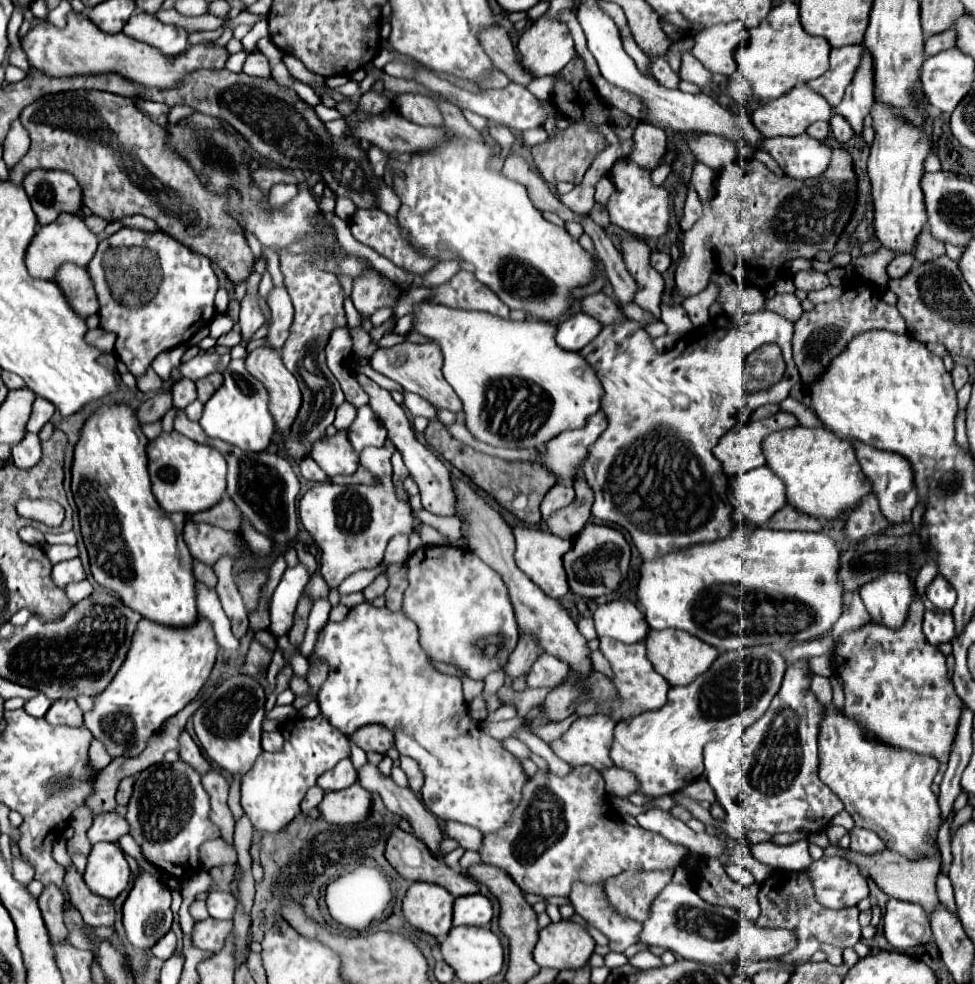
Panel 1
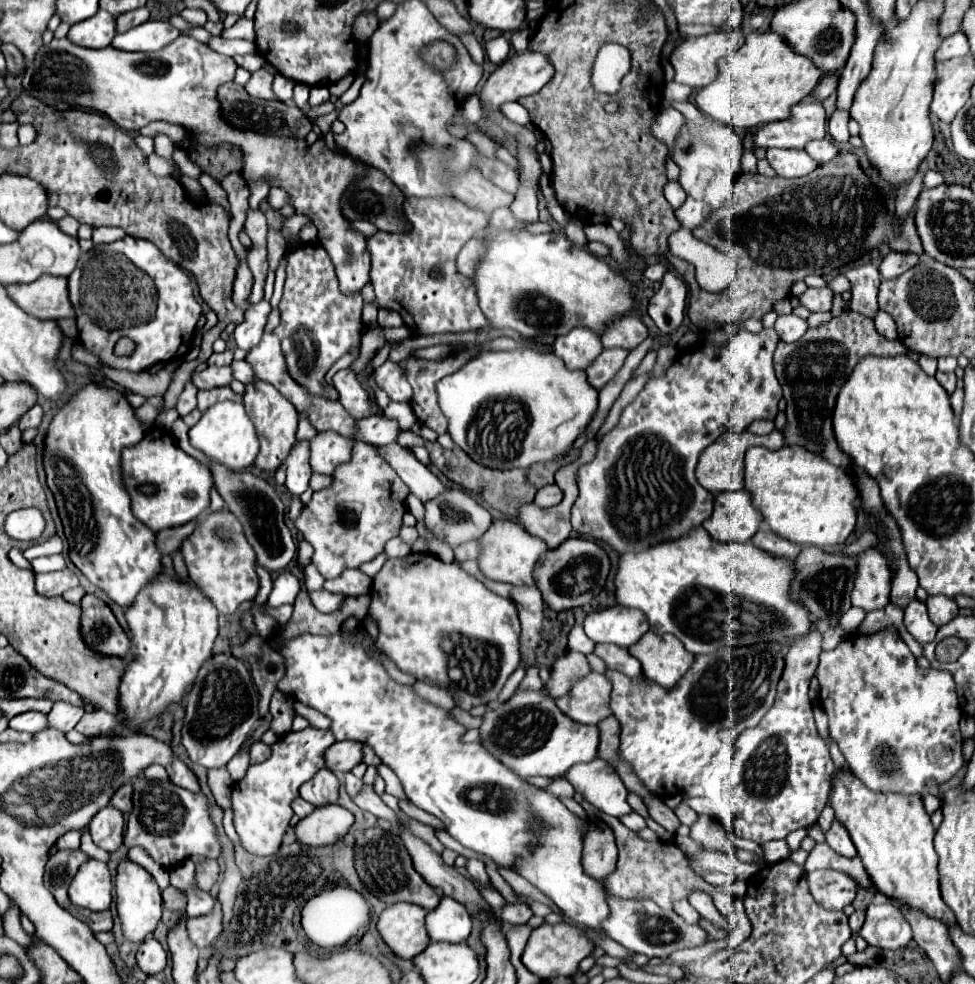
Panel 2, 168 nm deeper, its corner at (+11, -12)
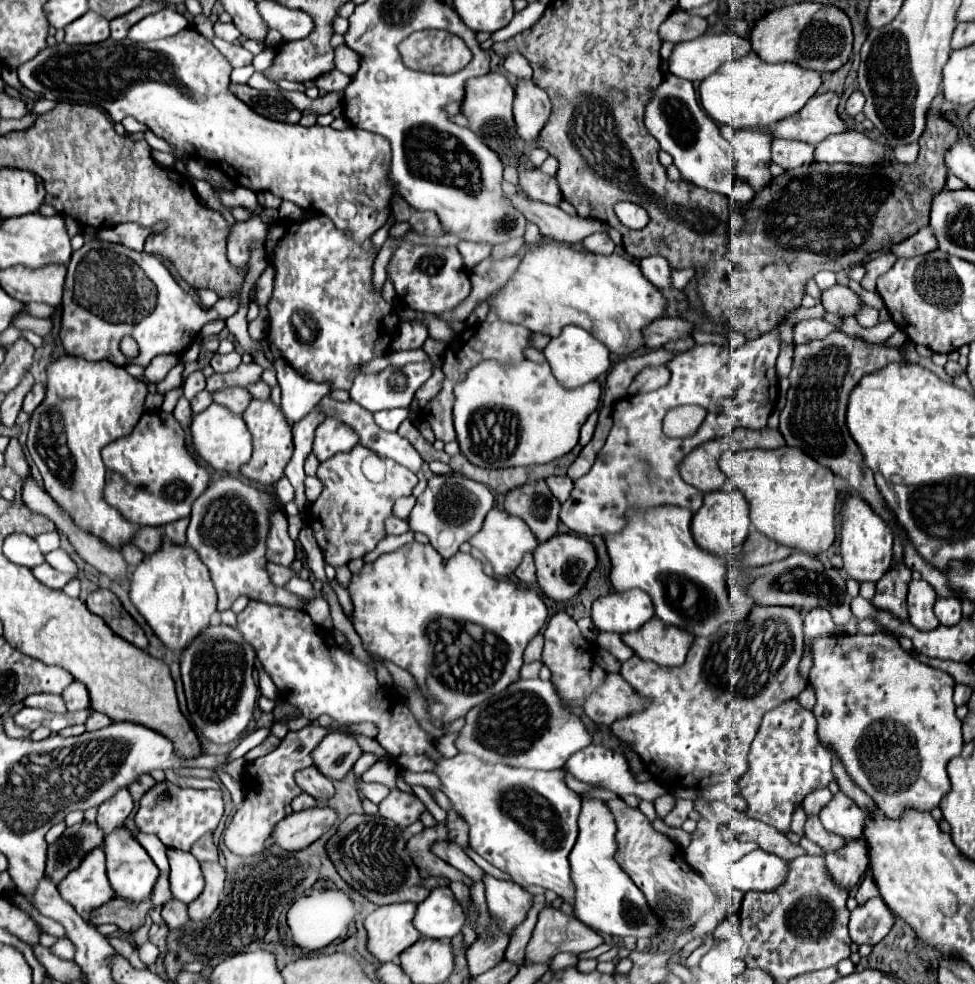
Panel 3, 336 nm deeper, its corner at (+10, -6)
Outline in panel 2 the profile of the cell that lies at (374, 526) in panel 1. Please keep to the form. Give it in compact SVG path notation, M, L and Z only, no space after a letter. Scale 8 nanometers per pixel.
M354 442L352 460L336 466L332 484L326 490L314 492L300 518L294 522L294 528L314 546L312 562L318 566L320 574L326 580L338 578L346 568L358 568L374 560L384 550L384 544L398 536L408 494L408 486L372 446Z

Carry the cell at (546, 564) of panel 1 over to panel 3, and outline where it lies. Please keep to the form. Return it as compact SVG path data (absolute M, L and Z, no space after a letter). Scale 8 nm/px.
M493 508L487 518L485 518L485 524L481 528L481 532L477 532L469 544L477 550L481 550L485 554L485 558L489 560L489 564L493 566L495 574L497 576L509 576L517 570L517 566L521 564L525 552L533 552L537 548L537 538L533 536L533 532L529 532L529 526L517 518L517 516L511 516L507 514L505 510L497 510Z

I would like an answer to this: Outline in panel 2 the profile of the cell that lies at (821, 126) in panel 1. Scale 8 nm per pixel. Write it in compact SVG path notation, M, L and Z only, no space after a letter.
M830 140L810 142L804 150L806 150L818 164L826 164L826 162L830 162L830 160L838 154L838 148L836 148Z

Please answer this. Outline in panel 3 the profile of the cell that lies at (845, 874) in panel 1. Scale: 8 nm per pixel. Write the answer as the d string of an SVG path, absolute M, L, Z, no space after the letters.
M851 840L845 844L845 848L829 852L825 856L825 866L829 876L833 876L833 882L849 892L861 880L869 866L865 840Z

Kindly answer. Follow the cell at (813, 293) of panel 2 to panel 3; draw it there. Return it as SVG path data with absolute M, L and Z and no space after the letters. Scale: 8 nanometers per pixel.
M831 286L827 290L821 292L821 306L827 310L827 312L833 312L837 316L847 316L847 314L853 314L859 306L859 298L847 288L847 286Z

